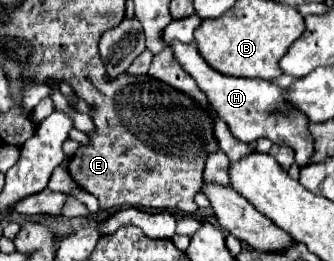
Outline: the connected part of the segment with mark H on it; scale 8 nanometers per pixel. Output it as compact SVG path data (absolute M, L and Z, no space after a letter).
M174 40L170 48L174 52L174 58L180 62L180 66L196 80L196 86L206 94L212 110L228 124L228 130L236 140L256 142L256 138L268 138L274 144L284 144L294 148L298 166L308 164L308 158L312 156L312 134L308 132L310 120L304 116L304 112L300 112L294 104L290 104L284 98L284 88L272 84L270 80L232 78L216 72L200 56L194 42L182 44Z

